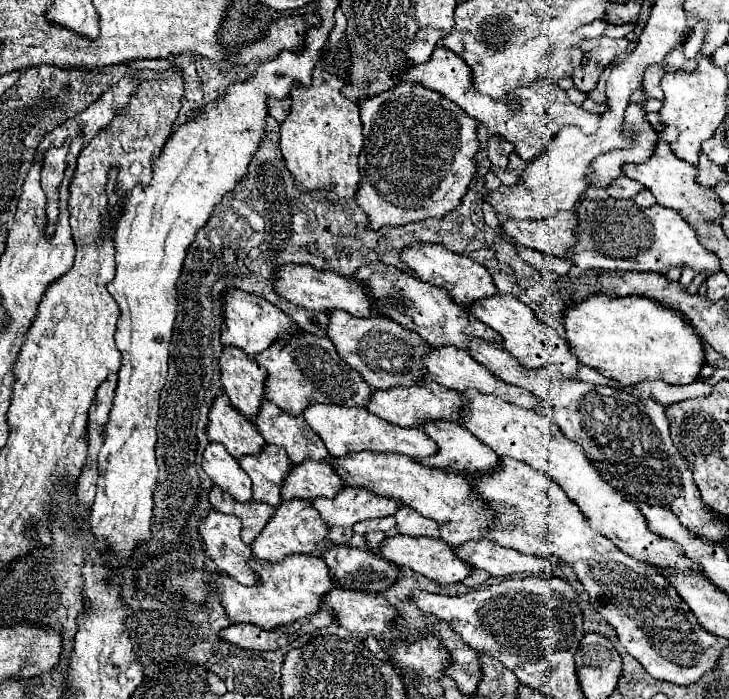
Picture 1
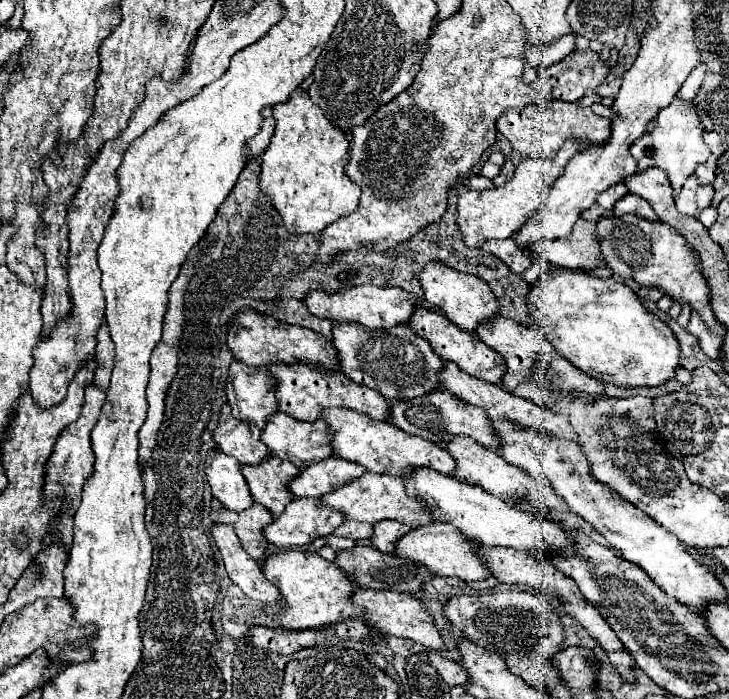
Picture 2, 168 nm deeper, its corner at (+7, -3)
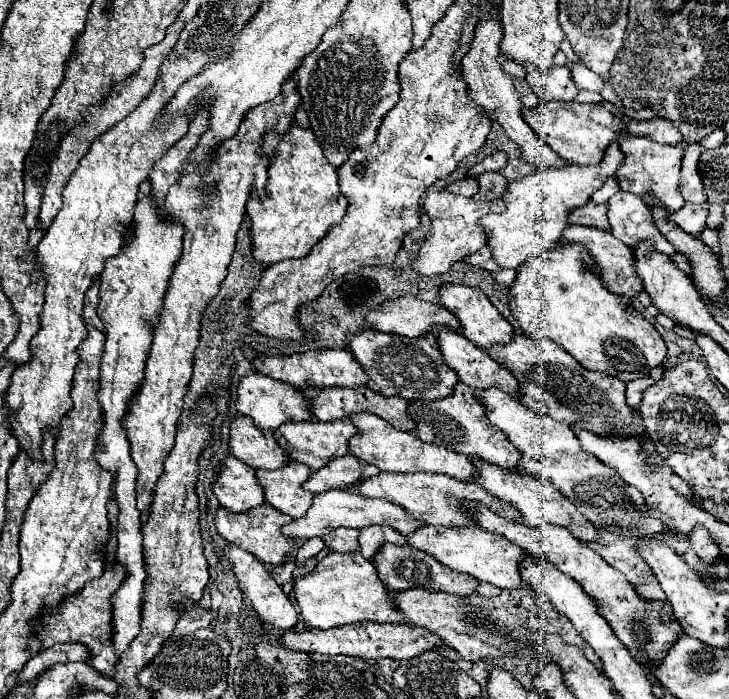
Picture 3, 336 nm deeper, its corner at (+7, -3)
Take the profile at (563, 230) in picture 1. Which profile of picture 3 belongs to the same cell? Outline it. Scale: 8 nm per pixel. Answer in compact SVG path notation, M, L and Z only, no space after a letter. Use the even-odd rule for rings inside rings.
M571 225L563 232L563 238L568 242L583 243L589 251L589 255L593 255L593 259L597 261L597 267L601 267L601 279L603 285L613 291L615 295L621 297L623 305L631 305L631 299L637 297L643 291L643 281L637 275L635 269L635 261L633 261L633 251L627 245L621 245L621 241L617 241L609 231L601 231L601 229L589 229L589 227L580 225Z

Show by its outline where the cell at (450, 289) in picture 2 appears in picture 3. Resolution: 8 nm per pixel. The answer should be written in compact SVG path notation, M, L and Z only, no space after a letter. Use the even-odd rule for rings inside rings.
M447 285L443 291L441 291L441 297L439 297L441 305L445 309L449 309L463 325L463 335L477 347L489 351L493 345L497 343L509 343L515 335L515 329L511 327L511 323L495 309L495 305L479 291L479 289L471 289L471 287L465 287L465 285Z

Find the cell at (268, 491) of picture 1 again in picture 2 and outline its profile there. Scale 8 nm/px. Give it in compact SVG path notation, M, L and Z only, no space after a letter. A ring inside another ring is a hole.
M269 455L259 465L245 465L241 471L253 499L275 515L283 513L287 503L293 499L287 483L299 475L299 469L289 461Z

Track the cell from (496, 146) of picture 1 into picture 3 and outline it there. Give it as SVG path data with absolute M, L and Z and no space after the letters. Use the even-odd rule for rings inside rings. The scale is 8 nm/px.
M497 151L497 153L485 157L479 165L471 167L471 169L469 169L469 177L477 177L477 175L481 175L481 173L485 173L485 171L501 171L501 169L505 167L505 163L507 163L507 153Z

